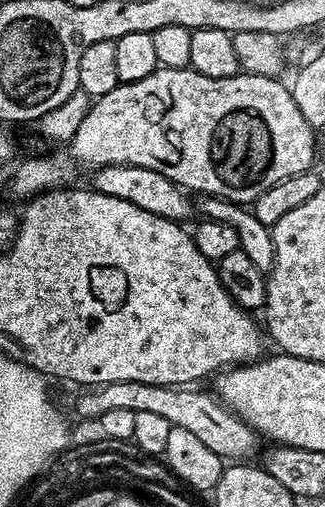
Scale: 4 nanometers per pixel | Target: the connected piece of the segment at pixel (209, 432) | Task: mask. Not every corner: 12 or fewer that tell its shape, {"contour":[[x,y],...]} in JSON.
{"contour":[[114,382],[84,390],[76,412],[146,410],[190,430],[228,462],[261,437],[211,391]]}

